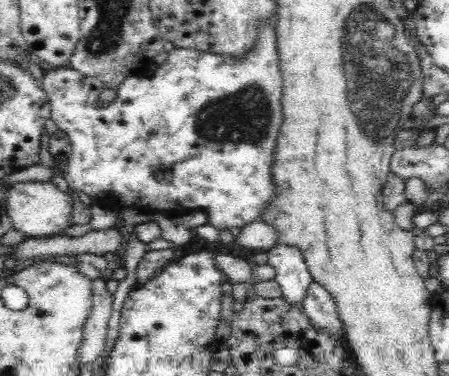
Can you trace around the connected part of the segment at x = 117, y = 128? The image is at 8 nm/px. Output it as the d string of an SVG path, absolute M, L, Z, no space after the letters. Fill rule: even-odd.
M264 21L259 27L259 37L256 38L255 46L246 53L242 60L232 60L225 55L214 55L213 53L199 53L188 48L174 48L169 51L168 59L165 60L157 71L148 78L142 76L129 76L124 83L117 85L116 98L107 107L99 107L97 99L102 93L105 85L96 77L86 77L70 67L46 70L41 83L44 91L50 98L51 118L56 122L60 131L66 132L72 141L72 154L69 155L65 170L60 174L67 181L70 188L86 193L94 203L106 203L112 205L117 203L118 207L160 207L162 209L179 209L183 212L201 210L216 229L241 229L245 225L258 220L270 201L274 201L274 178L272 178L270 167L274 165L274 150L277 149L279 129L282 127L284 114L282 113L283 78L279 69L279 57L276 49L276 22Z

